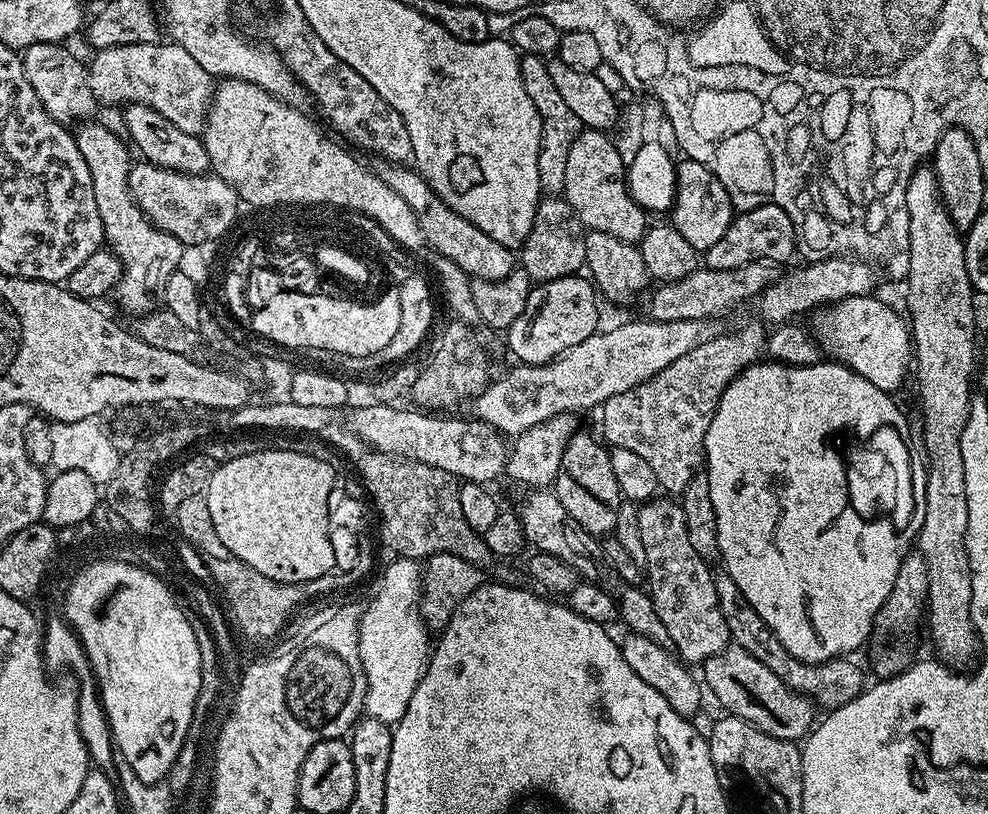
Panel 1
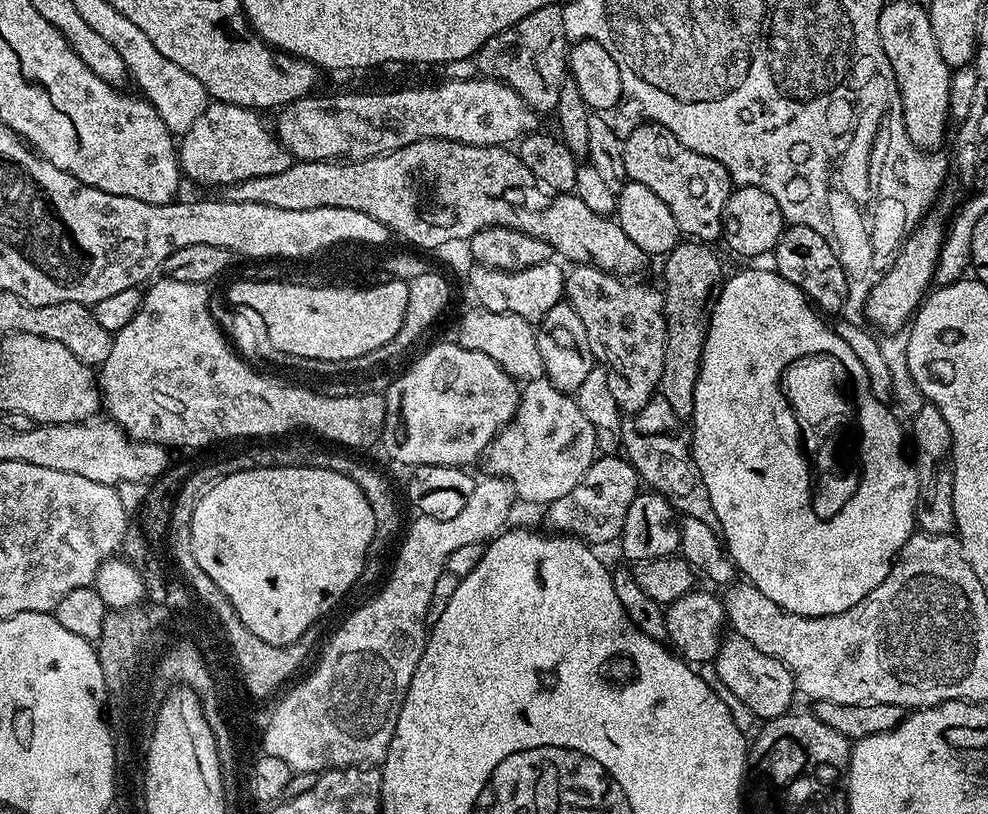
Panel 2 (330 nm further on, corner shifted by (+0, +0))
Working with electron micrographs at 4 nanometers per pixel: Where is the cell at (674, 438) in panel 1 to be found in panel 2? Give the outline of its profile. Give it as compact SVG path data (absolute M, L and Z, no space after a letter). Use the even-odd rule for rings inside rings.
M578 264L575 265L575 267L573 267L571 270L573 272L569 271L564 278L564 295L566 297L566 302L570 306L574 306L574 310L578 310L578 314L582 318L582 323L584 323L586 326L586 338L588 339L588 341L590 341L590 350L592 351L593 361L595 361L595 363L599 365L599 367L605 368L606 371L608 371L608 385L610 386L610 391L614 393L614 402L618 402L618 406L620 407L621 413L635 414L641 412L642 409L644 409L645 406L647 406L647 404L651 402L653 396L657 395L658 389L660 387L660 379L662 378L662 366L664 365L664 355L666 354L666 338L668 337L668 335L666 334L666 322L664 321L664 297L662 295L661 289L659 287L651 288L651 286L648 284L632 284L636 282L629 282L627 279L612 275L612 273L610 272L604 272L603 270L601 270L601 268L594 267L593 264Z

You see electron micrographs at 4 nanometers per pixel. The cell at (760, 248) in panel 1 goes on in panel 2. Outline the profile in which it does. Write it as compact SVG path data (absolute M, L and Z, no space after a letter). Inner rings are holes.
M788 224L784 233L778 238L774 249L776 256L775 271L779 272L782 278L786 278L794 286L804 291L805 296L817 309L824 310L827 304L834 307L845 307L848 304L848 279L838 262L836 252L818 234L818 230L810 230L810 226L801 224Z

